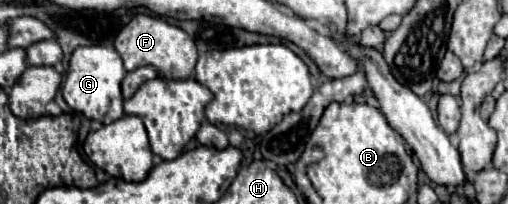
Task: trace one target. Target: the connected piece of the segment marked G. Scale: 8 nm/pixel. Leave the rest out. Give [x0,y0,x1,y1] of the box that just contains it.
[62,45,126,125]

